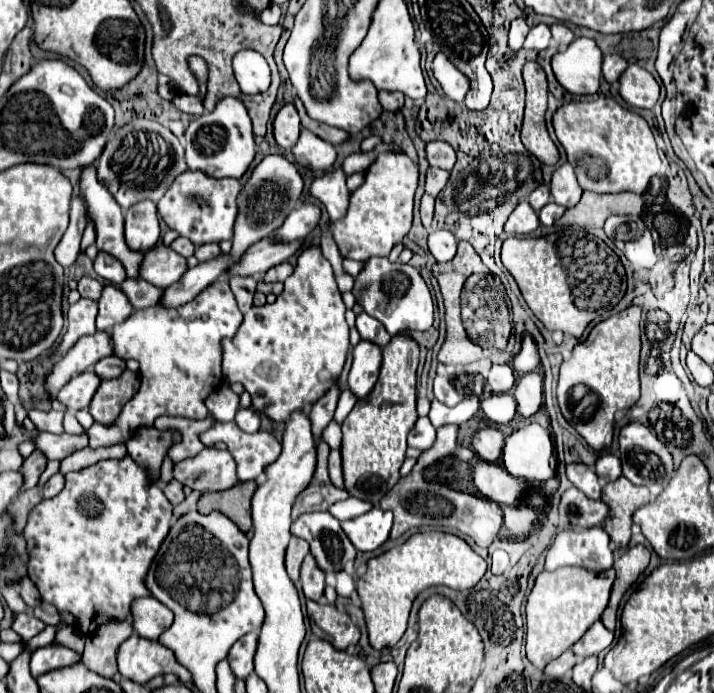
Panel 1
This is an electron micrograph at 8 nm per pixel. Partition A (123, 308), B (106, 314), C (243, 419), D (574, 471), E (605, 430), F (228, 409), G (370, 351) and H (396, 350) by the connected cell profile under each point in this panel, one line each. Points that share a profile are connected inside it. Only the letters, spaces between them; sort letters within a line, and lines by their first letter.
A B
C
D
E
F
G
H

